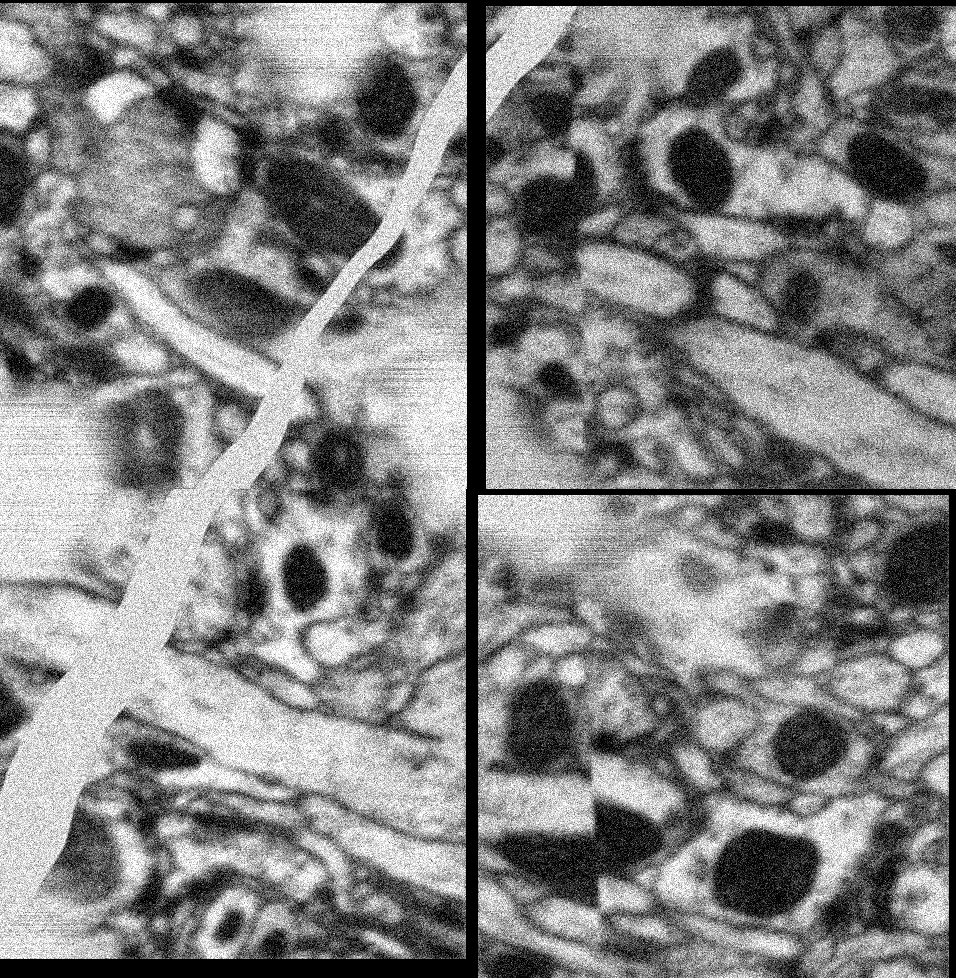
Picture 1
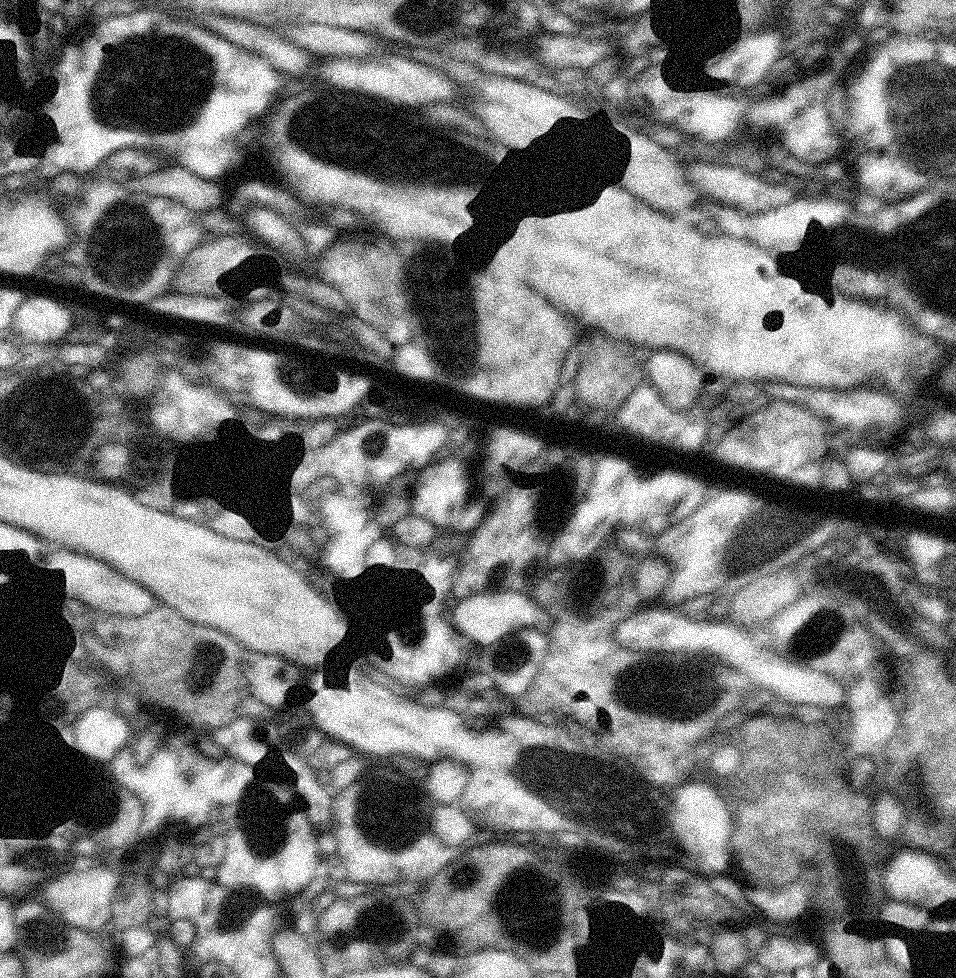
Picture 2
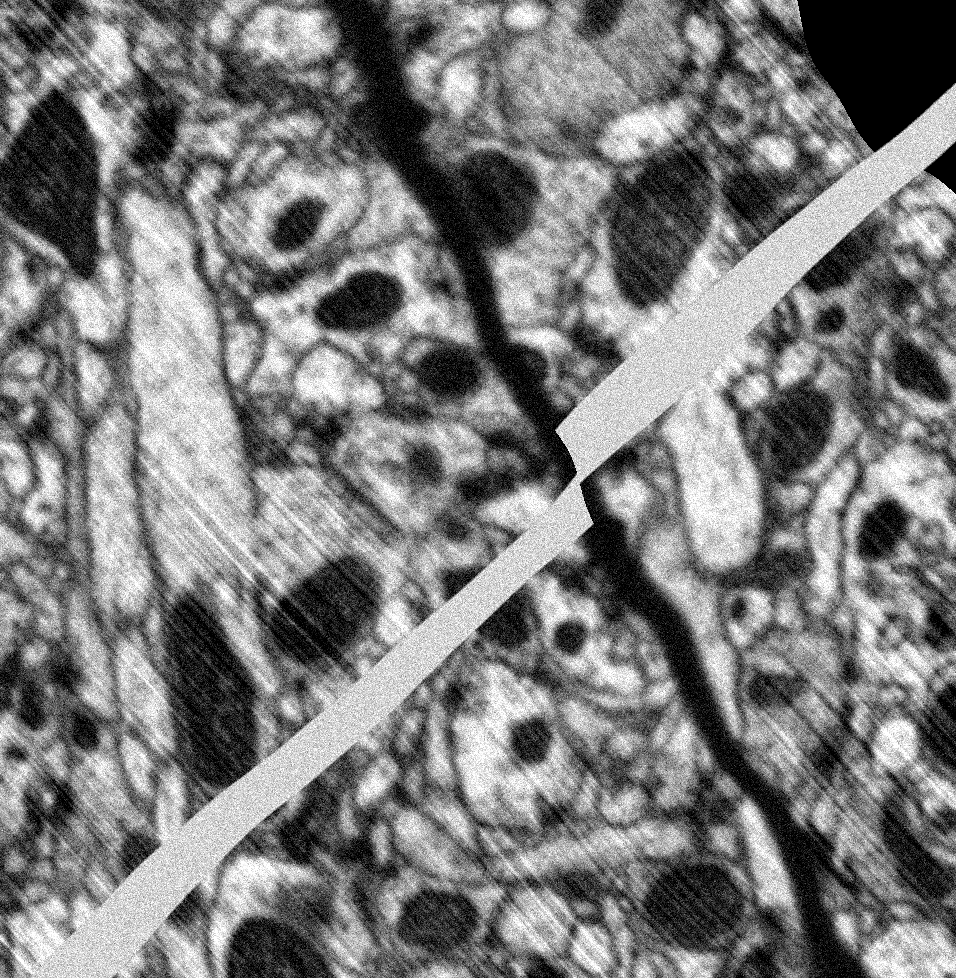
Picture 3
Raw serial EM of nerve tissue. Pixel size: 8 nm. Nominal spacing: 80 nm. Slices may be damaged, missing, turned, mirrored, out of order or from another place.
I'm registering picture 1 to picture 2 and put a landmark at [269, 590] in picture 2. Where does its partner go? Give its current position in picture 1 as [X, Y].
[752, 378]

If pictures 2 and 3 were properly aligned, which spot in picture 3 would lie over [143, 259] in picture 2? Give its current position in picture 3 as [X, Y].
[437, 901]

